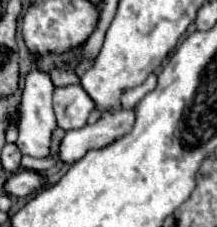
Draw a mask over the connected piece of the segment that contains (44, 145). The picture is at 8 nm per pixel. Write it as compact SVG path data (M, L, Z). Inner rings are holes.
M32 68L26 74L26 86L22 90L22 120L20 120L20 136L18 136L18 148L22 154L28 154L32 158L46 158L50 154L50 136L56 128L54 112L52 112L52 92L54 84L50 82L50 76L38 68Z

